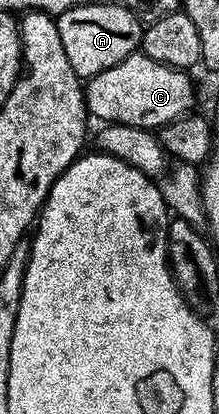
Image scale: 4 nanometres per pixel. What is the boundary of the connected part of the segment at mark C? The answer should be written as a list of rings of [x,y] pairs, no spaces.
[[[141,52],[129,54],[120,64],[100,72],[85,83],[86,109],[102,124],[135,126],[157,131],[195,109],[196,87],[185,70],[173,70]]]

